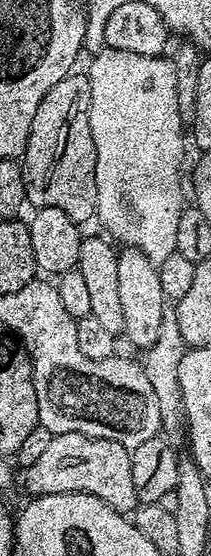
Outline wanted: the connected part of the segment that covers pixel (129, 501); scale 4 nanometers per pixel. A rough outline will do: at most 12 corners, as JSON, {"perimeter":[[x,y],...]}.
{"perimeter":[[53,435],[25,467],[27,495],[91,494],[118,514],[139,505],[130,450]]}

